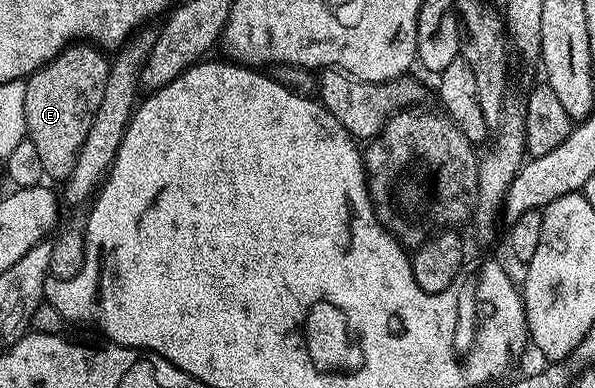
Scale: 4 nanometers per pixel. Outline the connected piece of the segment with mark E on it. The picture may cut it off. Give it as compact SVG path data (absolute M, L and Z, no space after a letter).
M71 45L24 80L27 93L27 101L23 101L25 133L31 145L35 145L39 165L48 178L50 175L60 181L68 180L77 168L109 76L110 60L101 55L104 54L92 46Z

